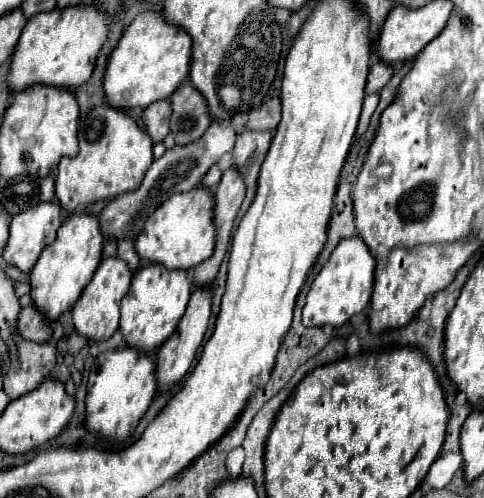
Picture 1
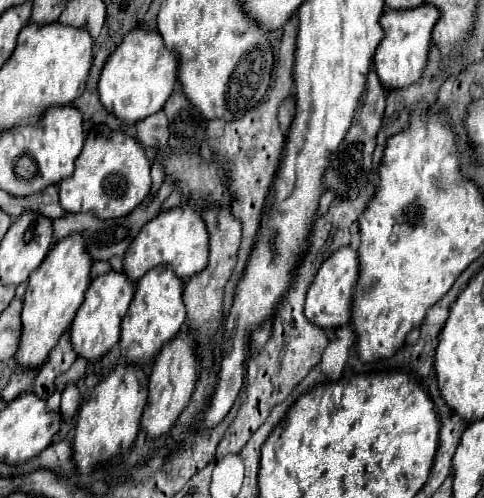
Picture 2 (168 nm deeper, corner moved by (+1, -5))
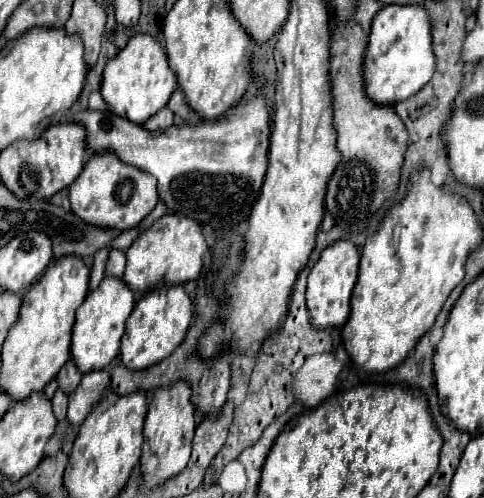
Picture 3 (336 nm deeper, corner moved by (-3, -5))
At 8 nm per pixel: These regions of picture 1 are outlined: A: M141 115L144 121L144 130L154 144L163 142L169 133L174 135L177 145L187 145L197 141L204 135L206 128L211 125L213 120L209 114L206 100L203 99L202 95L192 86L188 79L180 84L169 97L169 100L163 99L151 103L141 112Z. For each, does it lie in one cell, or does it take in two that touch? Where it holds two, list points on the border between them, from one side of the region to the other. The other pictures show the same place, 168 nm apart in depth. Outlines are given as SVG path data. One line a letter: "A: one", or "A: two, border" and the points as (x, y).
A: two, border (169, 100), (171, 113), (169, 115), (168, 128), (170, 132)

